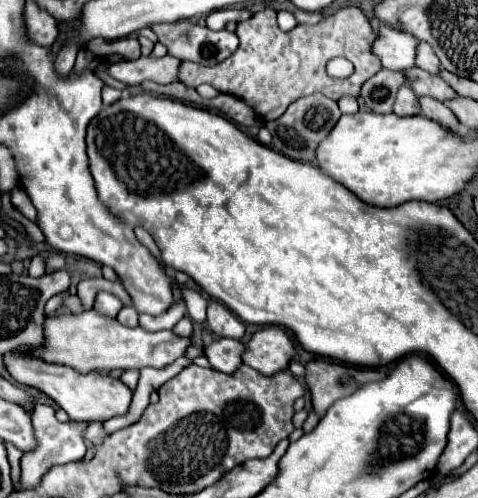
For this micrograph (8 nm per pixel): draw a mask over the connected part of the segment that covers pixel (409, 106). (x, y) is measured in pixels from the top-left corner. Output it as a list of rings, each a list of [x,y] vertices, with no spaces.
[[[407,83],[399,89],[397,97],[395,97],[395,105],[393,105],[393,113],[407,117],[407,115],[419,115],[421,109],[417,105],[417,97],[411,89],[407,89]]]

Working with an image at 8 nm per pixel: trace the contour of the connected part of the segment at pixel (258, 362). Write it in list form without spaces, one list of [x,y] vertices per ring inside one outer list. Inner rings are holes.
[[[271,325],[257,331],[253,339],[247,343],[243,363],[261,371],[263,375],[271,375],[287,369],[293,355],[295,355],[295,341],[289,335],[289,331]]]

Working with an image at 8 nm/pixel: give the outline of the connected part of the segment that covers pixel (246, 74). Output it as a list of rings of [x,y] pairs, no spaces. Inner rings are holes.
[[[343,7],[333,15],[325,15],[317,25],[297,25],[287,33],[279,29],[277,13],[273,9],[263,9],[249,21],[241,21],[235,33],[241,45],[231,57],[213,67],[195,65],[191,61],[181,63],[179,81],[193,87],[209,83],[221,93],[235,95],[253,107],[265,121],[279,119],[293,101],[305,95],[323,93],[335,101],[343,95],[357,97],[363,81],[381,69],[381,61],[371,53],[375,33],[363,11],[357,7]],[[333,57],[347,57],[355,63],[355,73],[347,79],[327,77],[325,65]]]

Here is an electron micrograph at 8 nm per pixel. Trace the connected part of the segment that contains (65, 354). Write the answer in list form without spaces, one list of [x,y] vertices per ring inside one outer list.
[[[89,309],[83,311],[81,315],[49,317],[45,321],[45,343],[37,355],[43,357],[45,361],[71,365],[79,371],[143,369],[143,367],[159,369],[183,357],[191,343],[193,343],[191,337],[179,337],[173,331],[149,333],[141,325],[125,327],[117,319],[111,319],[95,309]]]

